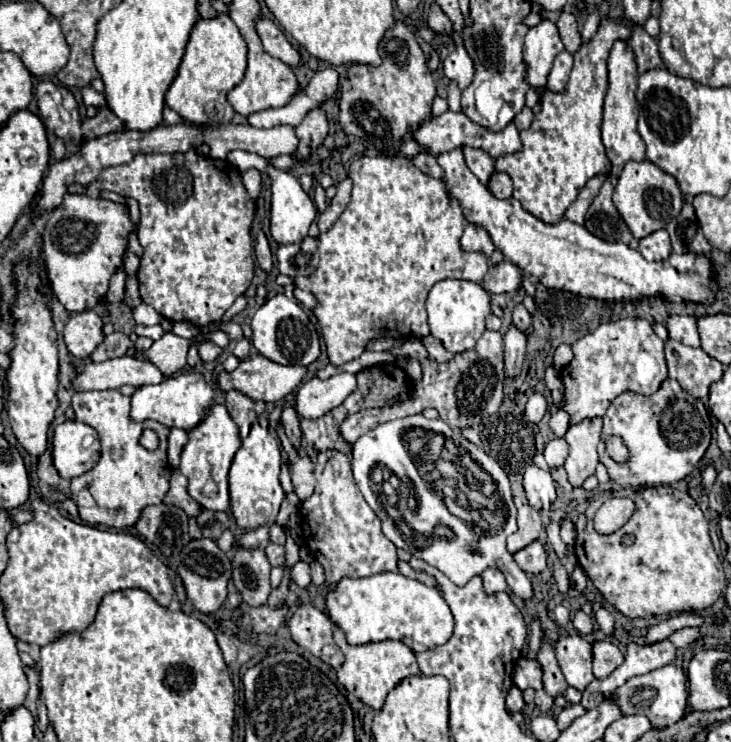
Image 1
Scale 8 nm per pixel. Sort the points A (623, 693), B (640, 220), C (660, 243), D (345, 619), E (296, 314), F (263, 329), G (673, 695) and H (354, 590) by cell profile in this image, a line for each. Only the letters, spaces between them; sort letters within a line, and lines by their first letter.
A G
B
C
D H
E F

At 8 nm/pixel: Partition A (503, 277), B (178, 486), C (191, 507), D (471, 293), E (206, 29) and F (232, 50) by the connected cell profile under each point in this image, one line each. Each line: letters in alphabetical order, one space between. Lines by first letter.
A
B C
D
E F

